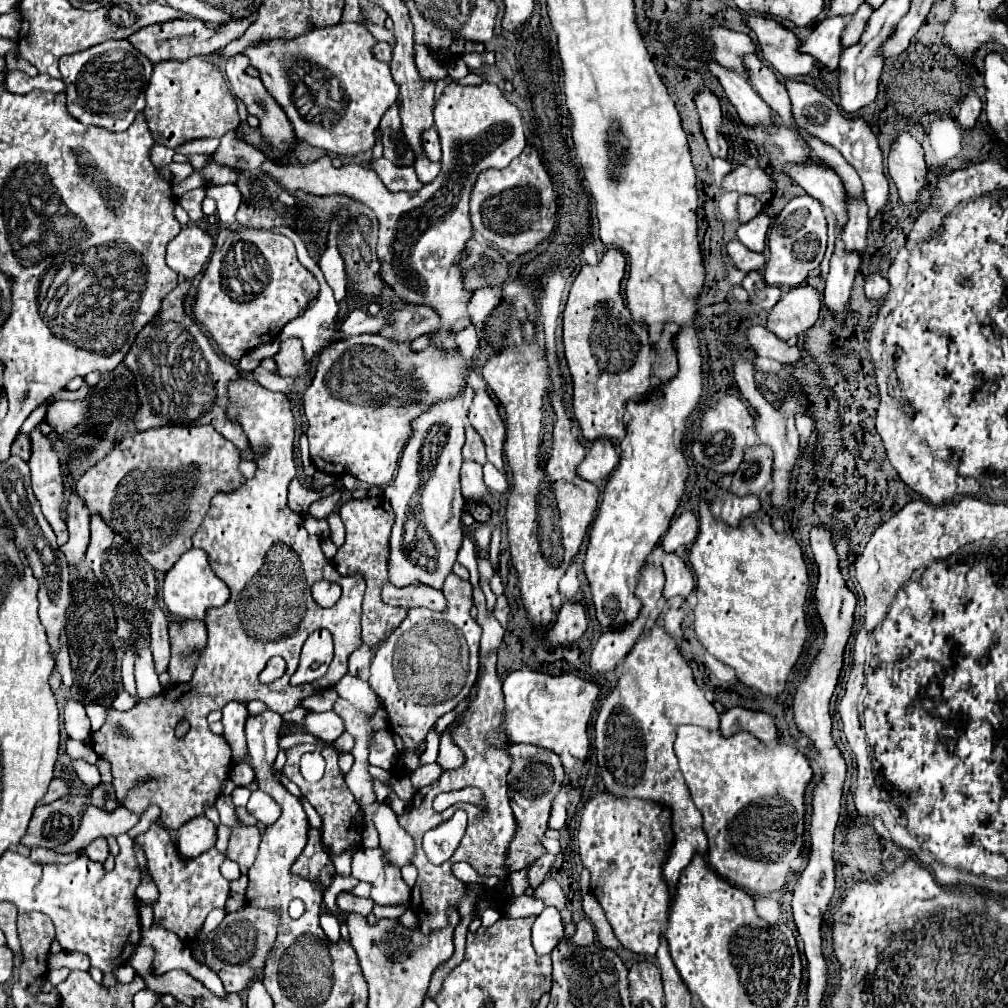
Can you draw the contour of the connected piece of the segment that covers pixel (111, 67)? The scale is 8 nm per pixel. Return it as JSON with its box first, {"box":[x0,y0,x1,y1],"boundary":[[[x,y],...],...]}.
{"box":[59,40,153,132],"boundary":[[[107,40],[87,50],[63,56],[59,60],[59,70],[67,86],[67,110],[75,120],[87,126],[113,126],[113,132],[123,132],[145,108],[145,90],[151,68],[153,64],[143,58],[139,50],[131,48],[129,40]]]}

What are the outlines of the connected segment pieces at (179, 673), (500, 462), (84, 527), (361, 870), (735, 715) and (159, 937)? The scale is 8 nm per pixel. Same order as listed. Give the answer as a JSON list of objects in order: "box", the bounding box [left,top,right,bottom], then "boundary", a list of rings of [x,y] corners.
[{"box":[169,620,207,684],"boundary":[[[199,620],[171,622],[169,638],[171,638],[169,676],[175,684],[189,682],[193,678],[199,658],[195,654],[207,646],[207,626]]]},{"box":[469,390,505,472],"boundary":[[[475,390],[475,396],[473,396],[471,408],[469,408],[469,422],[485,442],[487,460],[497,470],[505,472],[505,460],[503,460],[505,424],[497,412],[495,402],[487,394],[487,390]]]},{"box":[61,490,91,564],"boundary":[[[73,490],[67,502],[67,526],[69,526],[69,540],[61,546],[61,552],[67,556],[69,564],[79,564],[83,560],[87,544],[89,544],[89,516],[91,512],[83,504],[83,500]]]},{"box":[353,846,411,906],"boundary":[[[381,846],[359,848],[353,856],[353,876],[361,882],[371,884],[371,898],[381,906],[395,906],[409,902],[411,890],[403,884],[397,866],[385,860]]]},{"box":[719,708,777,744],"boundary":[[[729,708],[727,712],[723,712],[719,732],[723,736],[749,732],[763,744],[777,740],[777,728],[773,724],[773,718],[765,712],[753,712],[747,708]]]},{"box":[139,922,227,998],"boundary":[[[153,922],[149,932],[141,934],[139,944],[141,946],[151,946],[155,950],[155,960],[153,960],[155,976],[161,976],[161,974],[165,974],[169,970],[179,968],[179,970],[189,972],[201,984],[205,984],[205,988],[215,992],[215,996],[219,996],[219,998],[227,996],[227,992],[223,990],[221,980],[217,976],[213,976],[211,970],[203,968],[197,962],[191,962],[193,960],[191,948],[187,944],[183,944],[175,932],[167,932],[163,926]]]}]

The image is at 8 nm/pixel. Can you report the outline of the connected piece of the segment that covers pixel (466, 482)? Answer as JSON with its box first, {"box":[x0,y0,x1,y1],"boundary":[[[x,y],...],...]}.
{"box":[461,460,489,502],"boundary":[[[465,460],[461,466],[461,490],[467,500],[483,502],[483,498],[489,494],[489,488],[483,484],[483,470],[477,462]]]}

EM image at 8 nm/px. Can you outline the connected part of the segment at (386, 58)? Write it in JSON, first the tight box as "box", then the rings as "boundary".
{"box":[371,42,391,62],"boundary":[[[377,42],[373,48],[371,48],[373,56],[381,62],[391,62],[391,48],[387,42]]]}

